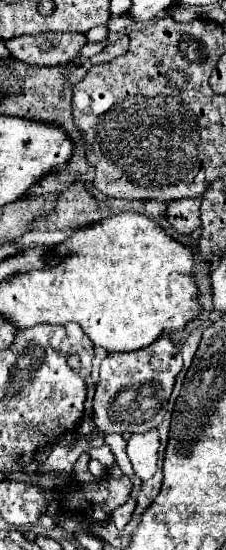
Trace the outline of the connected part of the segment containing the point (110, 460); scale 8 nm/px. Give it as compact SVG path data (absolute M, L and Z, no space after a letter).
M103 445L103 447L99 447L99 449L91 449L89 451L89 455L93 457L93 459L97 459L99 463L103 463L105 467L111 467L113 463L115 463L115 457L113 457L113 453L111 453L111 449L107 447L107 445Z

